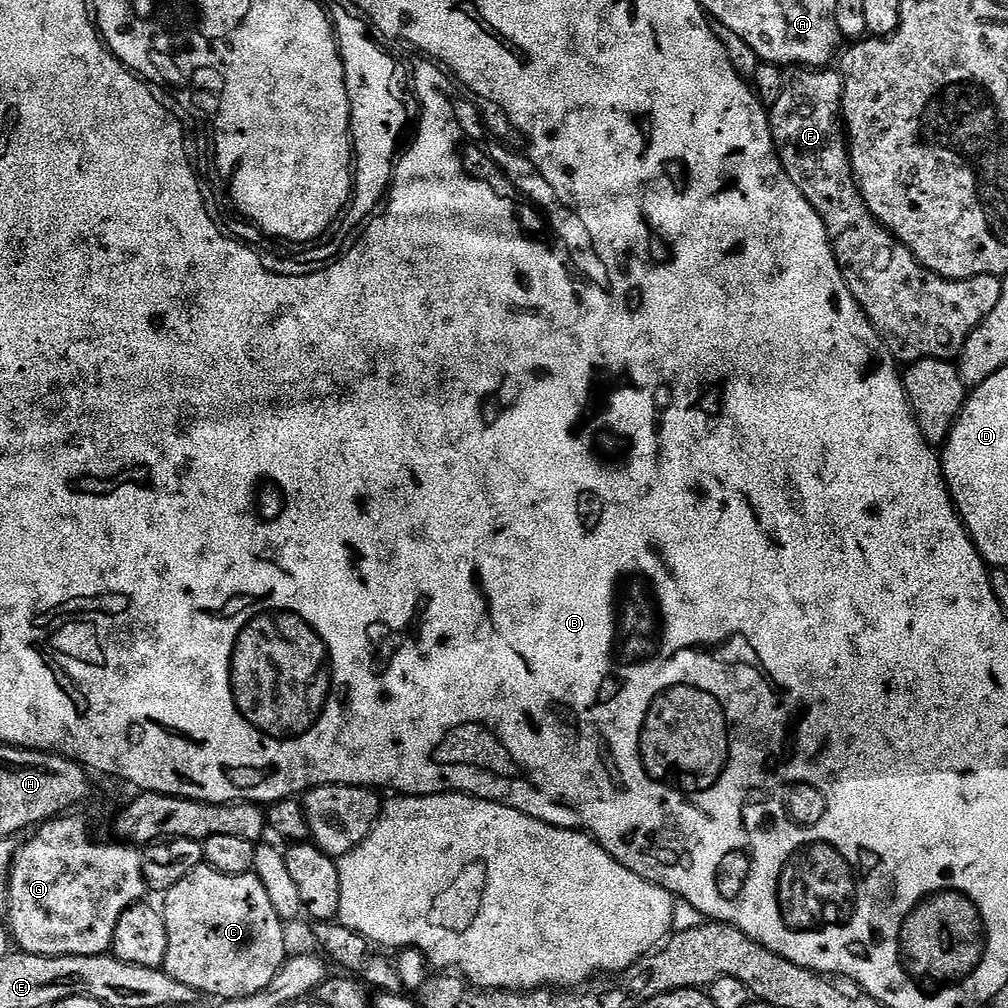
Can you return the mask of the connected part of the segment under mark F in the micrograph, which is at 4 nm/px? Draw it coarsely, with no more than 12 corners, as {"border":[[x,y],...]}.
{"border":[[836,70],[770,110],[790,182],[897,361],[955,361],[1001,277],[929,272],[860,197]]}

